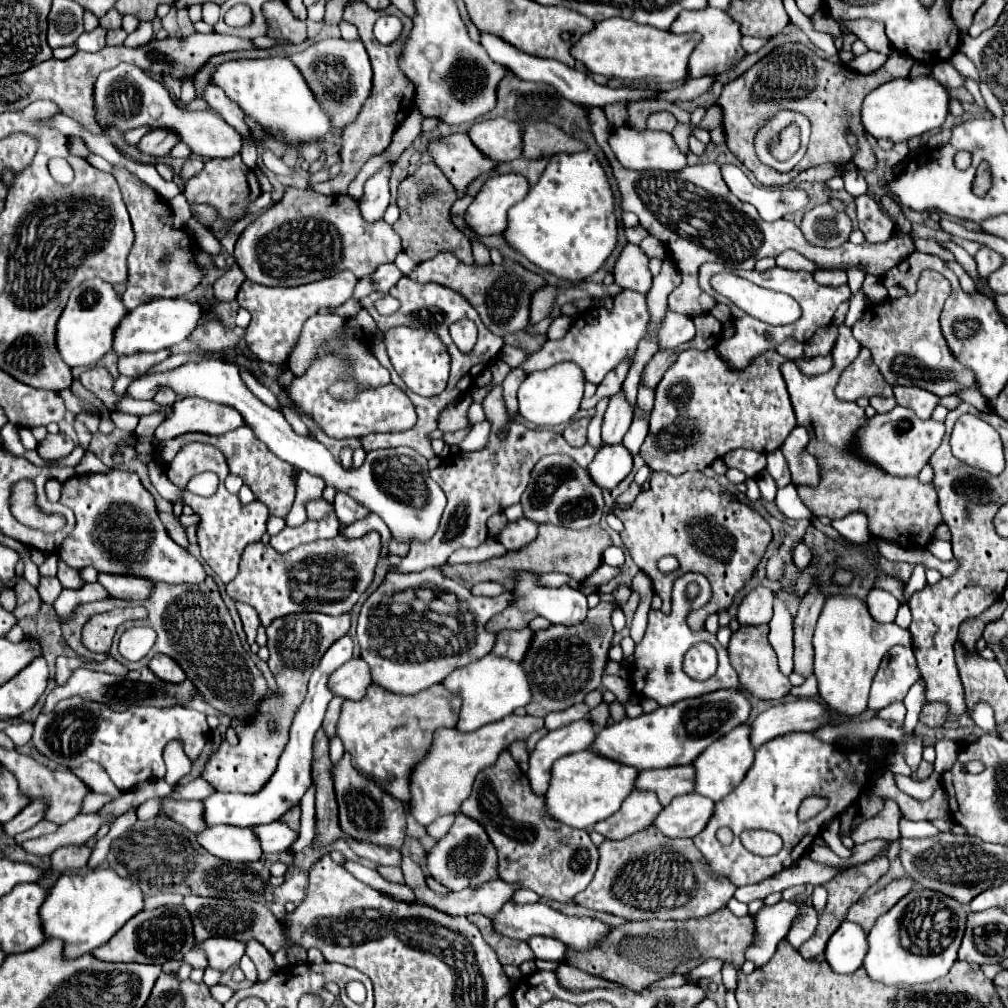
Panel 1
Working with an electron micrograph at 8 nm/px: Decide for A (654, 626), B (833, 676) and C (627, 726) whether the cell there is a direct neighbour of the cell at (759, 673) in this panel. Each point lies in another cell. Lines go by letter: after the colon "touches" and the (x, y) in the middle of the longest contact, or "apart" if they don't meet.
A: touches (733, 668)
B: apart
C: touches (744, 691)

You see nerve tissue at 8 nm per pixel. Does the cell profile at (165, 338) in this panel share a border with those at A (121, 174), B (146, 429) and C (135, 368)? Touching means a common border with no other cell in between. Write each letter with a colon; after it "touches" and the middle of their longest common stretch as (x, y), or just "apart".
A: touches (154, 299)
B: apart
C: touches (144, 350)

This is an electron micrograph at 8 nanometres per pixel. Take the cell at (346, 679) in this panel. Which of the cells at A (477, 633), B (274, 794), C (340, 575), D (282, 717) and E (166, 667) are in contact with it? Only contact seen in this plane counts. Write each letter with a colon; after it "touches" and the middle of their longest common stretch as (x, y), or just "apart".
A: touches (368, 666)
B: touches (332, 673)
C: apart
D: apart
E: apart

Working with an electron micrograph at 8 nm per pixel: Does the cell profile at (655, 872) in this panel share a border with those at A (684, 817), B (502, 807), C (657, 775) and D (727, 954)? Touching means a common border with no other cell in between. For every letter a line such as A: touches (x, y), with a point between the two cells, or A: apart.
A: touches (667, 836)
B: touches (593, 874)
C: apart
D: touches (677, 919)

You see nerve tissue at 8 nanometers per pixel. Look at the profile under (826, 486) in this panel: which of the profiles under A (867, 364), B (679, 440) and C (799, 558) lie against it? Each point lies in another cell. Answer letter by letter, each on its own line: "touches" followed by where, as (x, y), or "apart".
A: touches (836, 385)
B: touches (788, 392)
C: apart

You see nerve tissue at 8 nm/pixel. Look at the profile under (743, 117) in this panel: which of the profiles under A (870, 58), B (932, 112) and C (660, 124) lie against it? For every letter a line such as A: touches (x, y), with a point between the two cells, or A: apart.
A: touches (869, 72)
B: touches (870, 92)
C: apart

